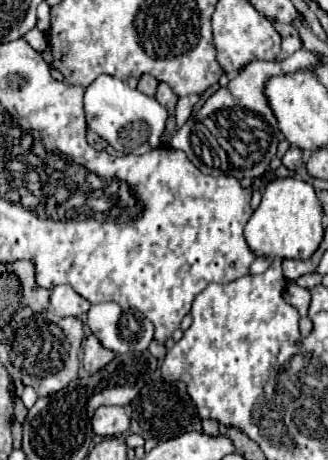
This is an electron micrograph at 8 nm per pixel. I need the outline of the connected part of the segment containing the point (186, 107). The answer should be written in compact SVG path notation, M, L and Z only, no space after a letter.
M185 95L185 97L179 97L179 103L177 103L177 127L183 127L185 121L193 113L193 107L197 105L201 97L199 95Z

